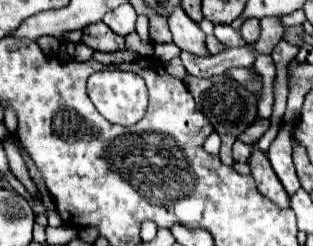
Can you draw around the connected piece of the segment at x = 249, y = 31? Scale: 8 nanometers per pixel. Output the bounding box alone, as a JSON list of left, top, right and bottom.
[240,20,260,44]

